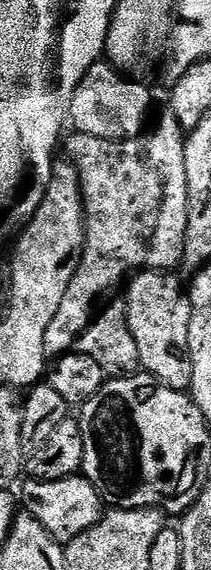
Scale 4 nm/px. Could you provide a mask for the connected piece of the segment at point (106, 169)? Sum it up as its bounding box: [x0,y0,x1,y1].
[44,111,188,375]

